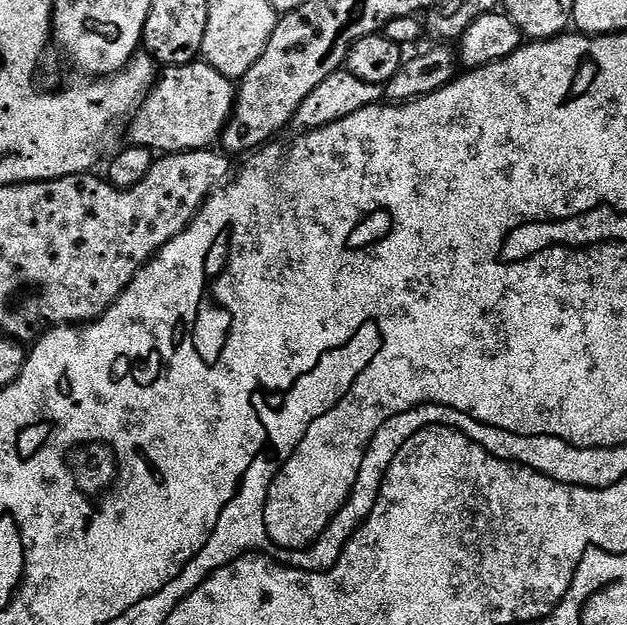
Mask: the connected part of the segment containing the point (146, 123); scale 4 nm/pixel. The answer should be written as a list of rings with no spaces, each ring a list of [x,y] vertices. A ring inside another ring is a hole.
[[[205,60],[163,68],[146,98],[129,118],[129,140],[153,149],[158,155],[209,149],[221,138],[222,130],[230,122],[235,96],[235,82],[214,70]]]

